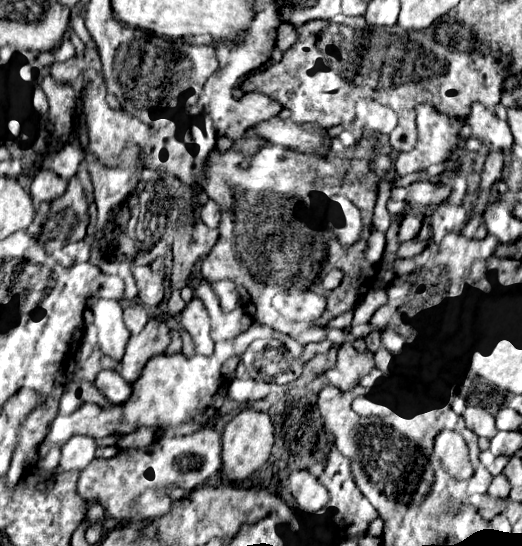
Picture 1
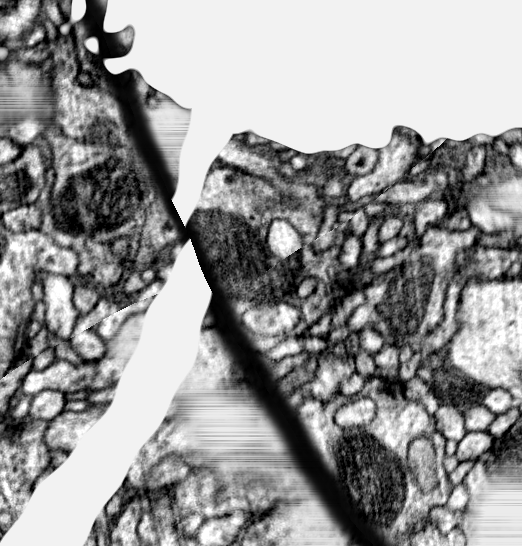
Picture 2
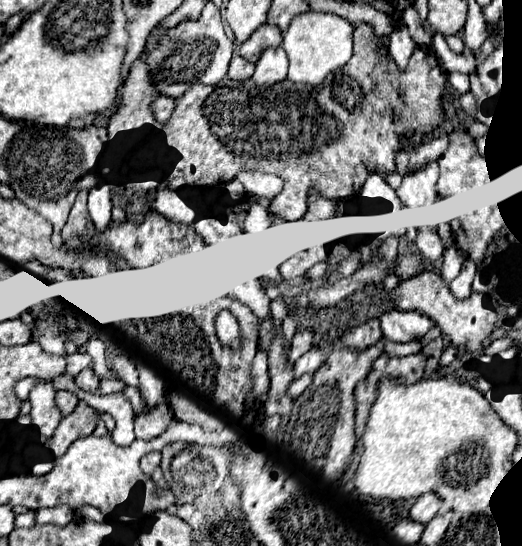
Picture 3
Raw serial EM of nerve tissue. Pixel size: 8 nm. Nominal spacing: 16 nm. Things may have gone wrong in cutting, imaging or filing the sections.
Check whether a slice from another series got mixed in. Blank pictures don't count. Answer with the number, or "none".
none

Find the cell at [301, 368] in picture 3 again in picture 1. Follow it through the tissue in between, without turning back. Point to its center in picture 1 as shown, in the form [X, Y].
[411, 249]

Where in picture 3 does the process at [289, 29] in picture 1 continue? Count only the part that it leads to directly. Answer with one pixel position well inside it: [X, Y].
[163, 107]

